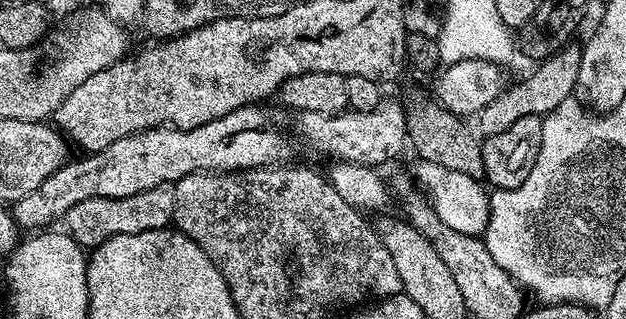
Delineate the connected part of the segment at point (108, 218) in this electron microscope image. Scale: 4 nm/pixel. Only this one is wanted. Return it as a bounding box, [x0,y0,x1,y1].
[65,184,175,247]

